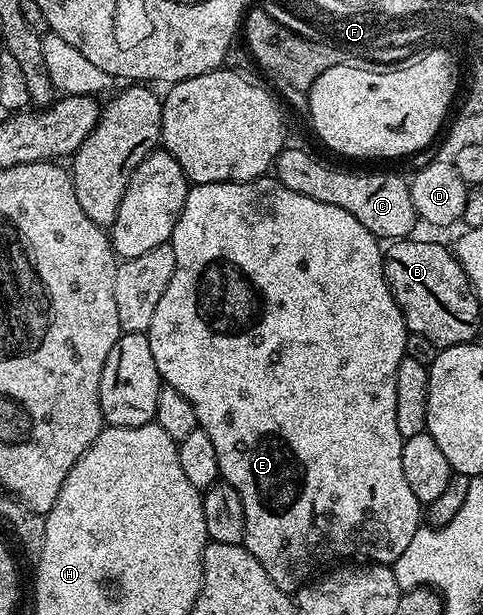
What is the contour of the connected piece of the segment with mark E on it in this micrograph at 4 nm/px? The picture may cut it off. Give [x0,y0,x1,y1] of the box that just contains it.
[147,176,423,596]

